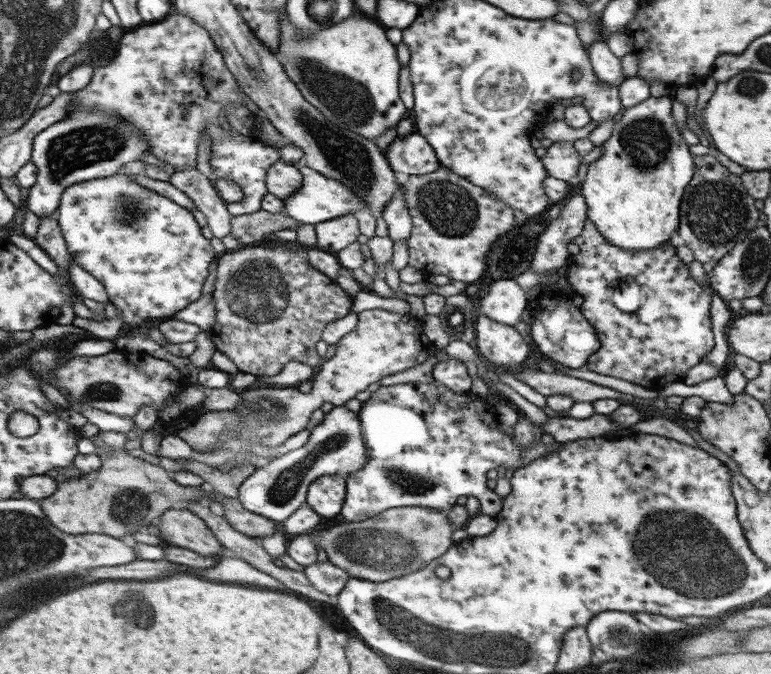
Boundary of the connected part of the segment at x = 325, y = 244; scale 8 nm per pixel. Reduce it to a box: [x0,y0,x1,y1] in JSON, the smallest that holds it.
[314,213,359,254]

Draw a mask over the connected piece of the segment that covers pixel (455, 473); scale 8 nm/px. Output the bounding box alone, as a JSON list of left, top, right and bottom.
[338,380,620,523]

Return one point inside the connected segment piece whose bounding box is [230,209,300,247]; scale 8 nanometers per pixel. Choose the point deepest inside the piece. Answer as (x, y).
(246, 228)

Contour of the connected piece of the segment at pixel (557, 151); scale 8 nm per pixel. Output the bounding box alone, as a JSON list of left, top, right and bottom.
[540,141,581,183]

